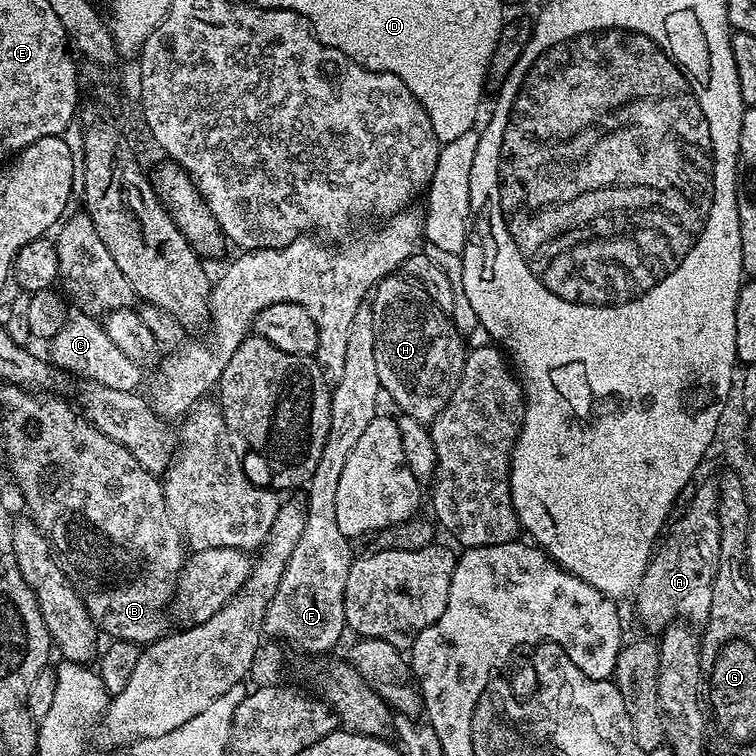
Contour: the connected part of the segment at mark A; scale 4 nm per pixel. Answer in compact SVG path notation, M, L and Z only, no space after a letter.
M697 483L695 489L694 502L679 513L680 517L677 515L671 521L634 597L636 612L648 628L663 630L673 622L704 622L710 614L711 586L722 555L719 542L720 489L715 483Z

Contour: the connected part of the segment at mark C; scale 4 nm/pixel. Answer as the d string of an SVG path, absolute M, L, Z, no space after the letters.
M83 314L69 315L65 325L50 340L52 356L50 360L57 369L81 372L93 384L101 384L113 390L133 391L140 387L141 365L135 364L114 342L97 317Z

